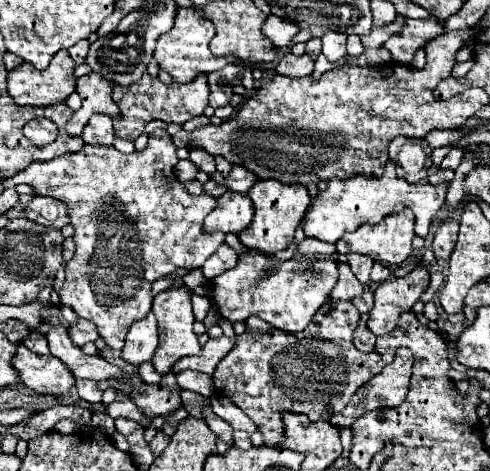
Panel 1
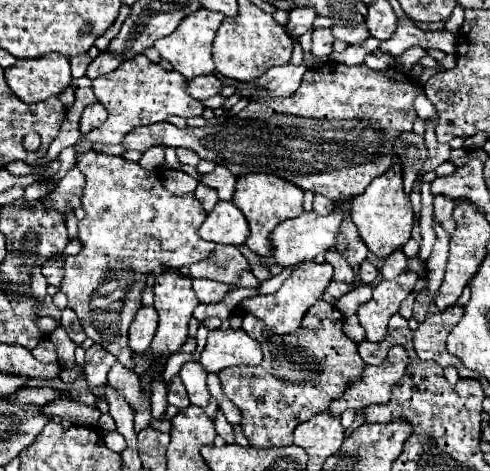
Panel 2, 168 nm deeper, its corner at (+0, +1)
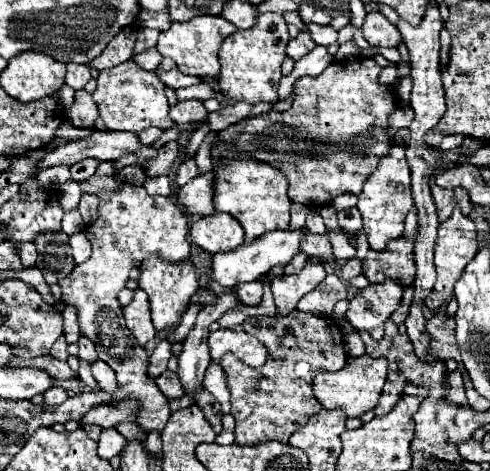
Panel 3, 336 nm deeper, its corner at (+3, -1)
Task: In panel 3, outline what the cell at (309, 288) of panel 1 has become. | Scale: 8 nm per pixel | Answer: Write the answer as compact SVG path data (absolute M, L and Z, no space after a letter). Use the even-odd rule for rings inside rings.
M307 262L297 274L275 276L271 280L271 290L279 316L289 314L307 292L311 292L319 282L325 280L325 276L325 268L319 262Z

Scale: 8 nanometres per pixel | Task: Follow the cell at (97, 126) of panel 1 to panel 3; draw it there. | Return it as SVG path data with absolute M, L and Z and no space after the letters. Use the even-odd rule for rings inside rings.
M77 90L75 92L75 102L73 106L69 108L67 112L67 118L79 126L79 128L85 128L85 126L91 126L97 118L97 104L93 102L93 96L85 90Z

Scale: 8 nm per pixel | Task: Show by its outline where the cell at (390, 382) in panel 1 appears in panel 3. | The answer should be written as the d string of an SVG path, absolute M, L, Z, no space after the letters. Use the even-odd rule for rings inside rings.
M363 354L359 358L349 358L349 362L337 372L317 372L313 378L313 396L321 402L325 410L341 408L349 418L363 416L367 410L373 410L377 406L385 378L387 378L387 360Z

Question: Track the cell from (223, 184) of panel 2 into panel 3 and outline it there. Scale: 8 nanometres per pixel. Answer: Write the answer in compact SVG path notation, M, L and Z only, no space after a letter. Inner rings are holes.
M213 172L193 178L183 188L175 188L175 198L185 206L187 214L215 214L213 210Z

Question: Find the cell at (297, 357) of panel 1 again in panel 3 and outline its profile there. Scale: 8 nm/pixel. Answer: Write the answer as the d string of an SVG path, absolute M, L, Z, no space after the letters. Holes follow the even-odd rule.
M297 310L279 319L251 317L242 326L248 334L267 347L269 356L261 368L245 366L232 353L221 358L221 366L227 374L227 386L231 392L231 414L237 422L235 442L259 444L277 440L285 444L295 430L305 426L307 420L323 408L313 396L311 380L315 372L335 372L345 366L347 354L343 348L343 334L331 318Z

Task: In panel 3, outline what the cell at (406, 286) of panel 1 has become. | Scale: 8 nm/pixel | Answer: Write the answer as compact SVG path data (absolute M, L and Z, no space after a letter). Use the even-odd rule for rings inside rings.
M391 278L369 284L367 288L359 290L349 302L347 320L355 330L367 330L373 340L381 340L383 324L399 308L402 294L403 288L397 286L397 282Z

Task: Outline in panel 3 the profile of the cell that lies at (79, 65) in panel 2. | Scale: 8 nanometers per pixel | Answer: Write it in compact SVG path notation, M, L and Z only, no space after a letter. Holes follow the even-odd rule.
M67 64L67 78L65 84L73 90L85 88L85 84L91 80L91 72L87 64Z

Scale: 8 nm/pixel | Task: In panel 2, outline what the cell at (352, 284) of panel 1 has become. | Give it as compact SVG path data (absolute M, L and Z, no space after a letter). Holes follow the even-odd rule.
M328 252L326 254L326 262L330 262L334 266L334 280L336 282L344 282L344 284L352 284L354 282L352 266L338 252Z

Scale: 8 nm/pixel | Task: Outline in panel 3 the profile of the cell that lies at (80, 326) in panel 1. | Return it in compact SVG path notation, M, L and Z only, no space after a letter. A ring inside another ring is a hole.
M65 306L63 310L63 326L65 326L65 340L67 344L75 344L79 340L79 324L77 324L77 312L73 310L73 306Z

